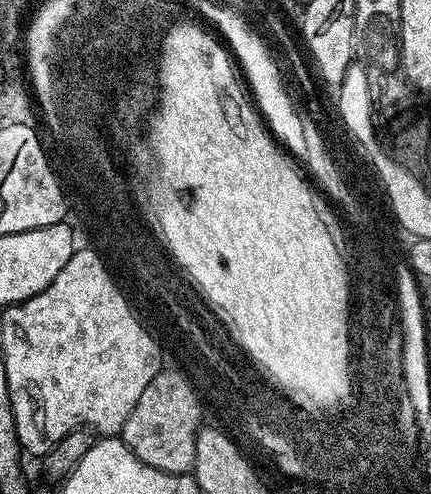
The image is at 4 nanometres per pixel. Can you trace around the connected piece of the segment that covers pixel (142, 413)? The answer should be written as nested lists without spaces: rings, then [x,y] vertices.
[[[165,368],[143,388],[143,396],[139,396],[135,408],[131,408],[131,416],[127,416],[119,437],[143,464],[151,464],[151,468],[159,468],[159,472],[187,474],[195,464],[197,434],[203,428],[201,412],[203,414],[203,402],[186,375]]]

